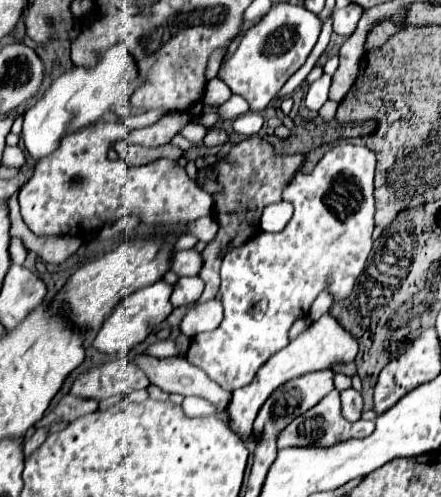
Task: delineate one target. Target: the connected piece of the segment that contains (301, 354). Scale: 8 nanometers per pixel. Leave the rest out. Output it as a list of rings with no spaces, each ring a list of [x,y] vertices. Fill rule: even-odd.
[[[326,312],[316,322],[312,322],[302,334],[298,334],[294,340],[290,340],[290,344],[284,350],[274,354],[260,368],[260,372],[256,372],[256,378],[248,386],[234,392],[232,410],[228,410],[228,414],[232,414],[230,428],[234,432],[238,432],[240,436],[252,434],[252,422],[254,422],[260,406],[266,402],[266,398],[272,394],[272,390],[276,390],[276,386],[280,386],[282,382],[288,382],[296,376],[304,376],[308,372],[326,370],[336,362],[352,362],[356,358],[356,354],[358,354],[358,340],[352,338],[352,334],[348,330],[344,330],[340,326],[340,322],[336,322],[336,318]]]

